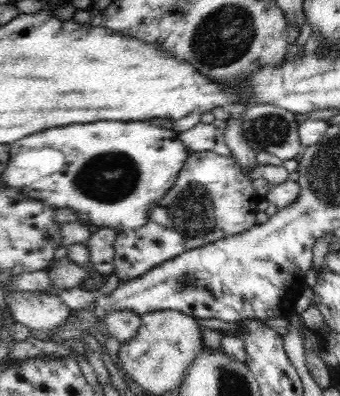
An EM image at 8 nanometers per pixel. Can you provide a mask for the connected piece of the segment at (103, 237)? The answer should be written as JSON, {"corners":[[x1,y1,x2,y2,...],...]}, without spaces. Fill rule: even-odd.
{"corners":[[99,226,85,243,89,244,89,252,91,252,91,260,95,264,95,271,106,274,113,273,113,242,116,241,117,235,118,233,111,226]]}

